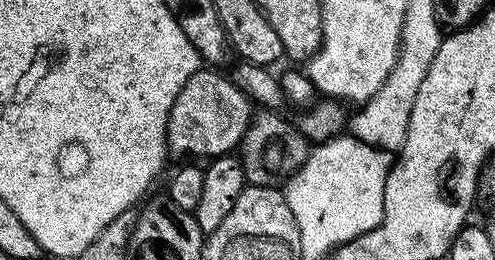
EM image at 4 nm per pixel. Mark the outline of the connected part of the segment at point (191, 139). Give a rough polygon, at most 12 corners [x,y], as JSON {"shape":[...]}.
{"shape":[[199,70],[167,122],[181,158],[230,155],[254,105],[228,75]]}

